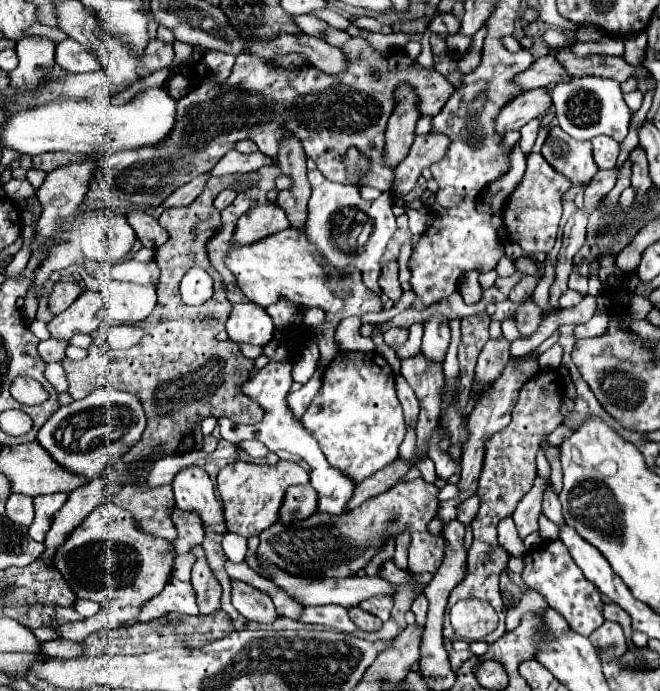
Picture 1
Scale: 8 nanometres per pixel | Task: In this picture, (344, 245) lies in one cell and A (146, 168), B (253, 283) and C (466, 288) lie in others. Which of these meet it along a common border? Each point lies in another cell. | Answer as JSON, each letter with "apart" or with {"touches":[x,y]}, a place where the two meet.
{"A":{"touches":[336,182]},"B":{"touches":[337,268]},"C":"apart"}

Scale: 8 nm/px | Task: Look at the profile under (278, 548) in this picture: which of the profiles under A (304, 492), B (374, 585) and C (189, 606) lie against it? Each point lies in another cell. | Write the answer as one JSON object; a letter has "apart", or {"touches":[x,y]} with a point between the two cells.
{"A":{"touches":[297,520]},"B":{"touches":[305,576]},"C":"apart"}

